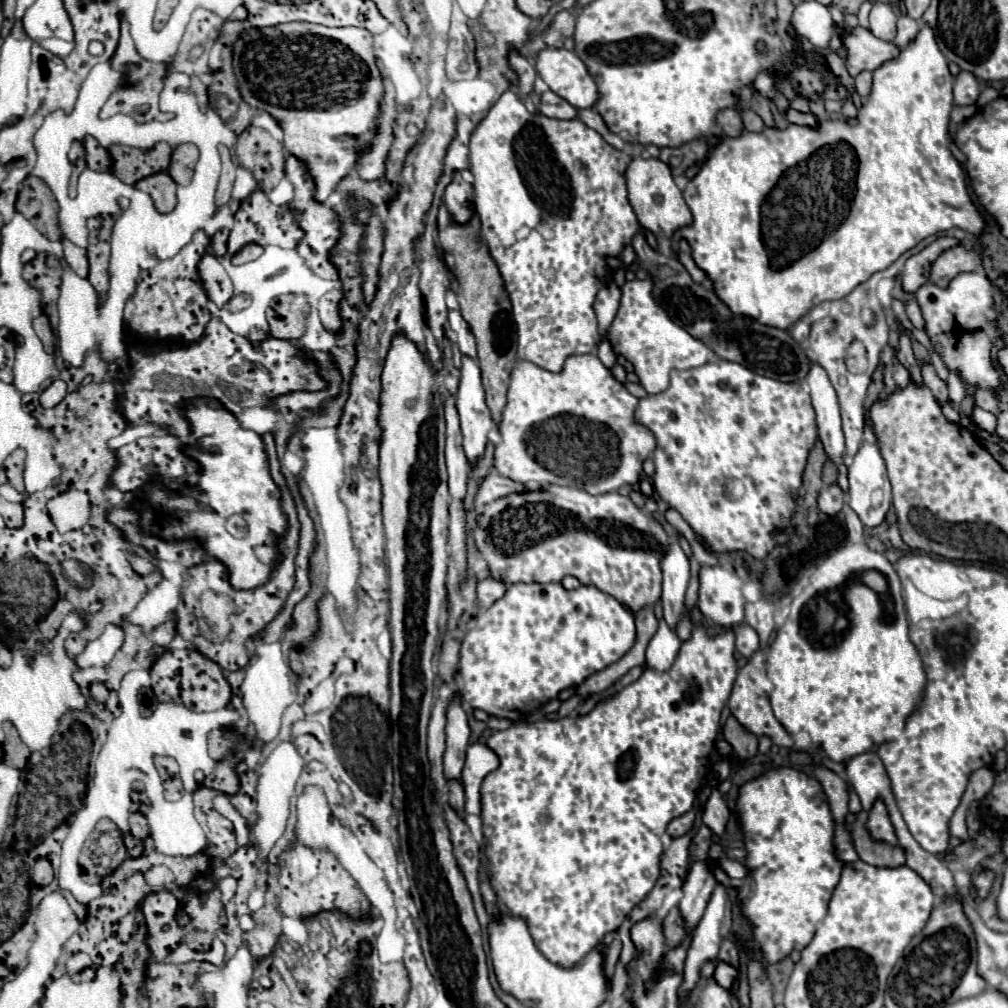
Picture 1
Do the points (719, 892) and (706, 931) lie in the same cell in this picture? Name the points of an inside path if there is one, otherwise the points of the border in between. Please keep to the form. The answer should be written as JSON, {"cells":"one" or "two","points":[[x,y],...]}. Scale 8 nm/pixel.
{"cells":"one","points":[[712,912]]}

